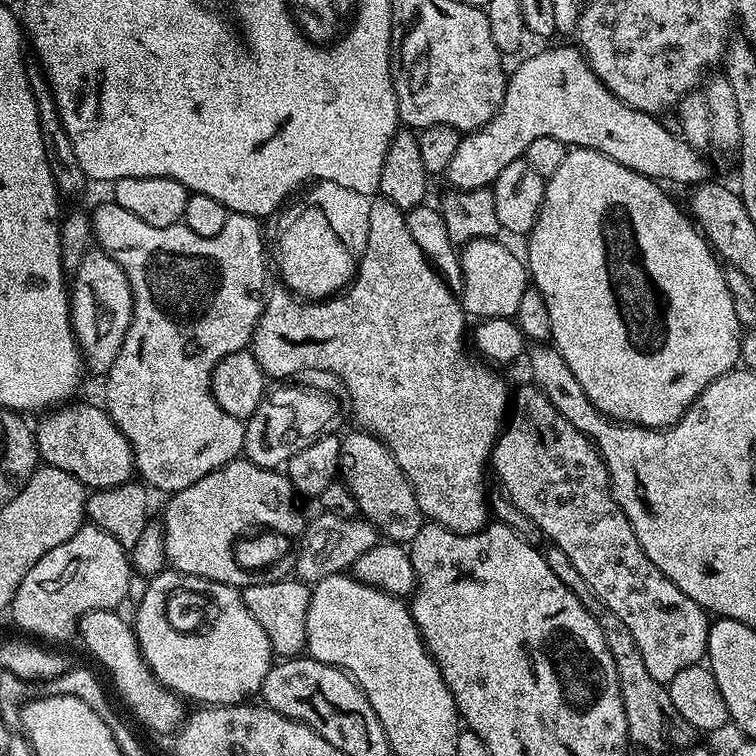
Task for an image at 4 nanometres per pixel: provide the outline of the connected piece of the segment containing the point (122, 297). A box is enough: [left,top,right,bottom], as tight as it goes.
[70,246,132,374]

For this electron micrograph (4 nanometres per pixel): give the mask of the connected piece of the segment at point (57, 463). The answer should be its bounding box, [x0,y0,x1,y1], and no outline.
[35,402,136,490]

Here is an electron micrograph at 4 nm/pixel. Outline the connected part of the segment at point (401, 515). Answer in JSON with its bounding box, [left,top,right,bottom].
[340,430,426,542]

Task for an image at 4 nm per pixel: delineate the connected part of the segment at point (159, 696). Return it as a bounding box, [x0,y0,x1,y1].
[78,610,186,733]

